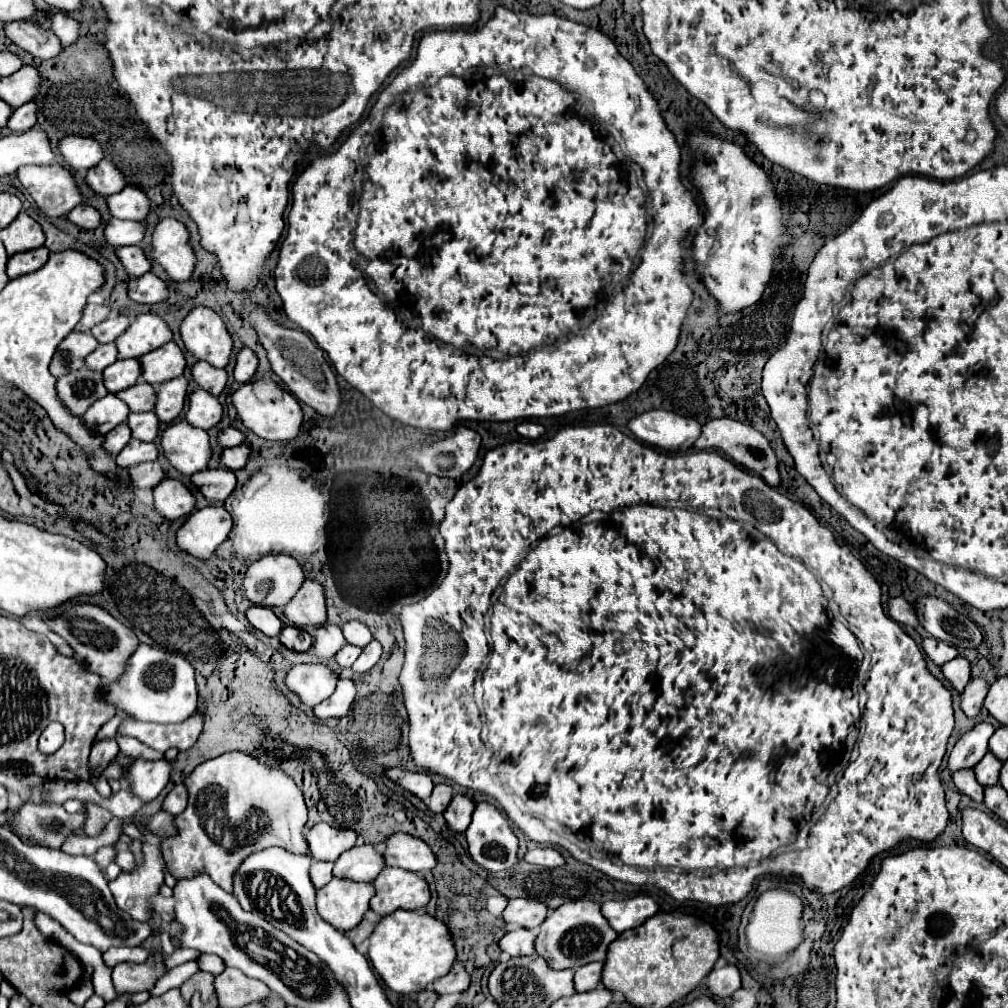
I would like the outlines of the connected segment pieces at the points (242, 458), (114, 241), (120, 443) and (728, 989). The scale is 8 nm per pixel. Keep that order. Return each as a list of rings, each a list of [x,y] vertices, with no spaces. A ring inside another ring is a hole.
[[[237,445],[231,449],[225,449],[221,455],[221,465],[229,471],[237,471],[247,463],[249,457],[249,447],[247,445]]]
[[[109,219],[103,231],[103,237],[109,245],[121,247],[121,245],[137,245],[143,239],[143,225],[139,221],[121,221],[121,219]]]
[[[121,423],[121,425],[117,425],[111,433],[105,435],[103,449],[105,449],[109,455],[115,457],[115,455],[129,443],[129,439],[131,439],[131,431],[129,431],[127,423]]]
[[[725,965],[721,969],[713,969],[707,975],[705,987],[707,987],[711,997],[719,997],[719,999],[731,997],[741,987],[739,969],[735,965]]]

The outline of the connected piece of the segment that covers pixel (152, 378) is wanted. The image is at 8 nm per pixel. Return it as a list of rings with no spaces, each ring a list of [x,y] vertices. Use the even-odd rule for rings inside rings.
[[[173,341],[139,357],[137,361],[139,361],[139,365],[143,365],[141,379],[147,381],[149,385],[159,385],[169,379],[175,379],[175,377],[183,375],[183,369],[185,369],[183,351]]]

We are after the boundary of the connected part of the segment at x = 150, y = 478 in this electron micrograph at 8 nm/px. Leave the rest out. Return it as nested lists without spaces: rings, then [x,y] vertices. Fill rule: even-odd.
[[[141,463],[129,469],[129,485],[133,489],[151,489],[155,487],[161,479],[165,477],[165,473],[161,471],[159,463]]]

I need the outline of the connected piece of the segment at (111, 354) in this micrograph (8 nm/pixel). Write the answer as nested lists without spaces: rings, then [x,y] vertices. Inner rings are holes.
[[[107,343],[107,345],[99,345],[91,355],[87,355],[85,367],[103,371],[105,367],[109,367],[115,361],[117,361],[117,347],[115,347],[115,343]]]

